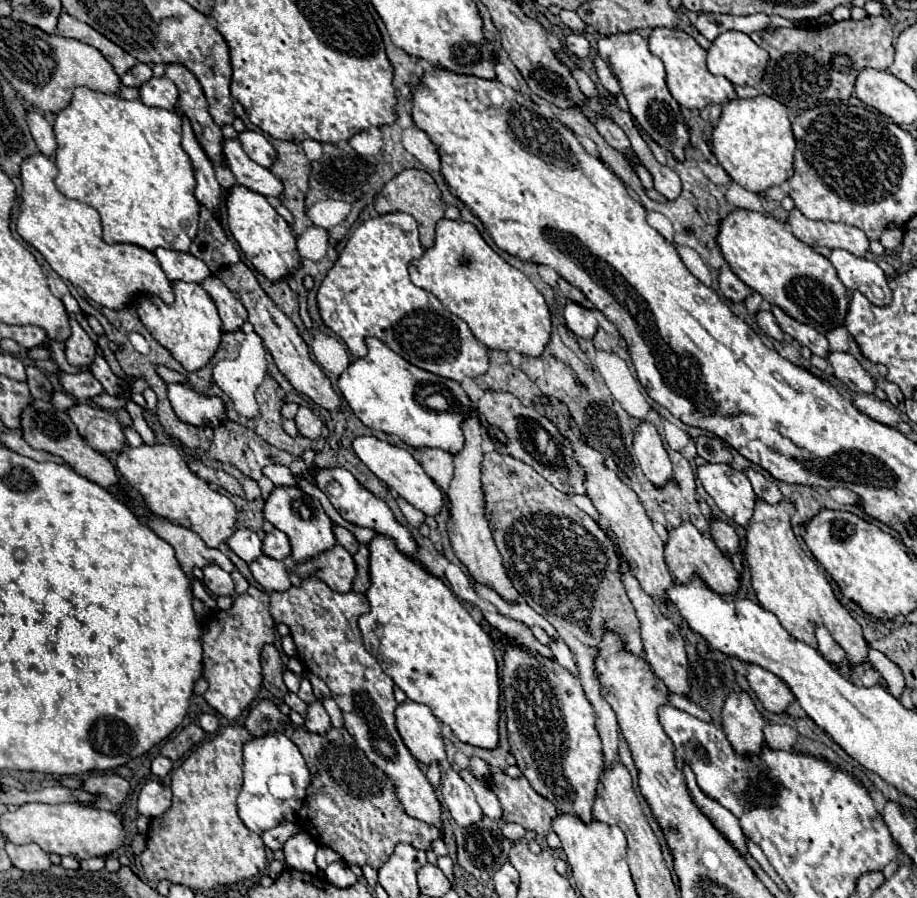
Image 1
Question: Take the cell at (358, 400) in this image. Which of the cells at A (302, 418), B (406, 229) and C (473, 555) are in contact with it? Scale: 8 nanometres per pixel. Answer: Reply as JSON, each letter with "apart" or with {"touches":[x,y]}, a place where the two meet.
{"A":"apart","B":{"touches":[403,359]},"C":{"touches":[463,434]}}

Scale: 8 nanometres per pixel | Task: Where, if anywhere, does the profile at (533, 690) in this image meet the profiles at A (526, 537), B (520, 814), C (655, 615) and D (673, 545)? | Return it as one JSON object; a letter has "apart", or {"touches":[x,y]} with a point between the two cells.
{"A":{"touches":[594,721]},"B":{"touches":[539,793]},"C":"apart","D":"apart"}

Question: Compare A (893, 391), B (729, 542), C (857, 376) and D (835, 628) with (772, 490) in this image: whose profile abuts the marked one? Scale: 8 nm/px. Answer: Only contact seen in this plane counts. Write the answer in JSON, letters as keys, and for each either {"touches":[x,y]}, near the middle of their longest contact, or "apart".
{"A":"apart","B":"apart","C":"apart","D":{"touches":[769,503]}}

